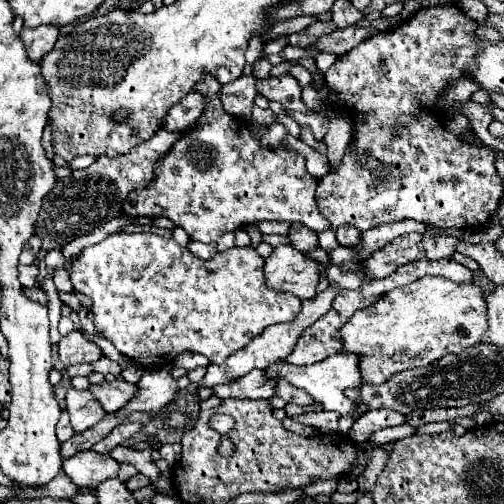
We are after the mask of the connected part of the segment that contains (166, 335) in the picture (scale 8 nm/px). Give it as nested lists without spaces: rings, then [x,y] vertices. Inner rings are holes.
[[[114,232],[114,234],[110,234],[100,244],[84,248],[80,256],[68,260],[68,264],[66,264],[66,270],[70,272],[70,280],[74,284],[74,290],[86,294],[92,300],[94,324],[96,324],[98,334],[104,336],[106,340],[110,340],[114,344],[114,348],[122,356],[134,360],[138,366],[154,366],[154,360],[158,360],[160,364],[170,364],[180,352],[186,352],[186,350],[204,354],[212,364],[222,364],[232,352],[242,350],[244,346],[248,346],[248,342],[252,338],[260,336],[260,332],[264,332],[264,328],[268,328],[272,324],[282,324],[282,322],[292,320],[292,316],[296,316],[300,312],[300,300],[296,296],[288,294],[288,292],[272,292],[272,288],[268,288],[264,284],[264,270],[262,268],[264,268],[264,260],[260,258],[260,254],[254,248],[238,248],[238,246],[234,246],[234,248],[230,248],[226,252],[218,252],[214,258],[202,260],[202,258],[196,258],[186,246],[176,244],[174,238],[162,238],[162,236],[156,236],[156,234],[128,234],[128,232]]]

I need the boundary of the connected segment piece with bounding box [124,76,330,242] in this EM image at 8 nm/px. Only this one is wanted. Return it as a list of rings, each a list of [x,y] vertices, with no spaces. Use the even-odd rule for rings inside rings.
[[[206,76],[196,84],[196,92],[208,98],[204,114],[198,118],[200,126],[186,132],[172,150],[158,162],[156,176],[148,188],[132,192],[124,202],[124,214],[128,216],[166,216],[176,226],[182,226],[192,240],[216,242],[222,234],[244,228],[256,220],[282,220],[282,222],[304,222],[314,232],[324,232],[330,228],[328,220],[320,216],[314,202],[316,178],[306,172],[304,158],[298,154],[288,154],[284,146],[278,150],[266,150],[252,136],[248,126],[224,112],[220,102],[220,84],[212,76]]]

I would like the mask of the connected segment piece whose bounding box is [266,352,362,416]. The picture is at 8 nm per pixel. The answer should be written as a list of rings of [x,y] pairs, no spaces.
[[[346,352],[330,356],[328,360],[316,362],[312,366],[292,366],[292,364],[286,364],[284,360],[280,360],[280,362],[276,362],[276,364],[272,364],[272,366],[266,368],[266,376],[274,378],[274,380],[284,378],[286,382],[290,382],[290,384],[306,390],[308,394],[312,394],[312,398],[316,402],[324,404],[326,410],[334,410],[340,416],[346,416],[346,414],[354,412],[354,402],[344,396],[344,390],[346,388],[360,388],[362,386],[360,358],[356,354],[346,354]]]

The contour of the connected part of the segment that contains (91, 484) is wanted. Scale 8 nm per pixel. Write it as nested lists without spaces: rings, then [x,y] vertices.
[[[78,452],[76,456],[68,458],[62,464],[64,472],[70,476],[70,480],[84,488],[96,488],[108,478],[116,478],[120,464],[110,458],[108,454],[98,454],[98,452]]]

